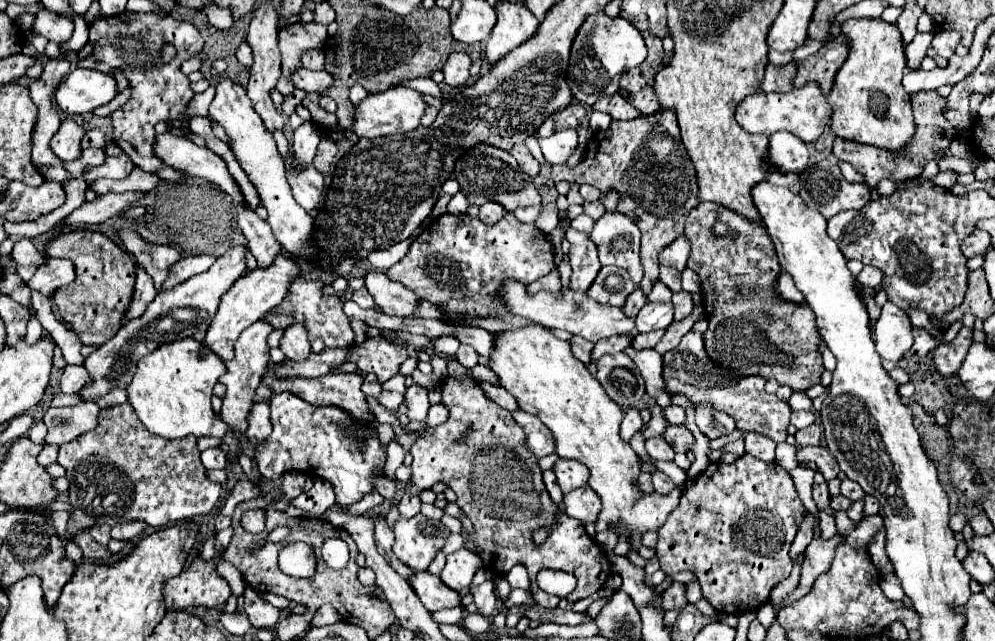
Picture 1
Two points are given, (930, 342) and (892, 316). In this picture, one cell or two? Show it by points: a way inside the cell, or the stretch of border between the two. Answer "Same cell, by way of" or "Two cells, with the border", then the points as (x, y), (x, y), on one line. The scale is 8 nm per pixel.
Two cells, with the border (908, 353), (909, 350), (912, 348), (912, 345), (914, 344), (914, 338), (912, 333), (913, 328)

